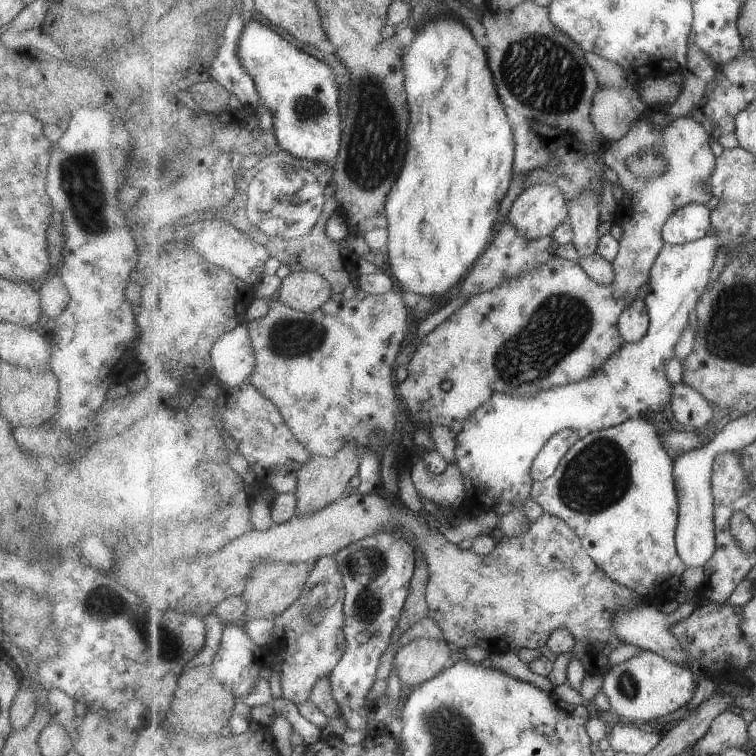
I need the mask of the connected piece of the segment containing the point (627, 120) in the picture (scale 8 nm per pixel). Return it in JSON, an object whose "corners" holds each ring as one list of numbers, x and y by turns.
{"corners":[[598,82,598,86,593,106,591,106,591,116,595,130,606,139,606,144,608,145,621,140,623,136,627,136,627,133,632,129,632,125,635,124,639,117,647,113,649,108,641,100,641,96,631,88,628,90,609,88,609,86,603,86,601,82]]}

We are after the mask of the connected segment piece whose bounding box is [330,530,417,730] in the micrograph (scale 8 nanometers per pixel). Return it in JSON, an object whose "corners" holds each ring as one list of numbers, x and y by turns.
{"corners":[[401,530,391,534,391,532,377,532,371,534,353,544,349,544,340,550,335,557,341,572,344,576,346,588,346,599,344,602,346,649,342,660,335,666,330,674,330,681,333,689,333,696,341,708,341,715,345,718,348,729,367,730,367,711,369,701,367,696,371,688,377,682,377,670,379,670,379,660,386,653,386,650,394,642,394,634,401,620,401,614,405,608,412,578,417,566,415,558,416,550,413,544,409,544,403,536]]}

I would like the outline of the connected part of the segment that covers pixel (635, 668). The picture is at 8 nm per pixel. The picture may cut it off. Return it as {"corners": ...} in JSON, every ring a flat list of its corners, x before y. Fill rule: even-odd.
{"corners":[[651,651,639,652,611,667,603,678,603,689,609,697,611,711,632,724,646,721,655,725,657,718,673,714,697,694,697,678,691,668,683,668,681,664,665,660,663,656]]}

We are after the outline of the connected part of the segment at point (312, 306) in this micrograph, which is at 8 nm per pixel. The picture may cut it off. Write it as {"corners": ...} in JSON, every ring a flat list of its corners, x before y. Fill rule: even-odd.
{"corners":[[291,272,283,279,276,298,295,310,313,313,331,298,331,291,332,283,319,273]]}

